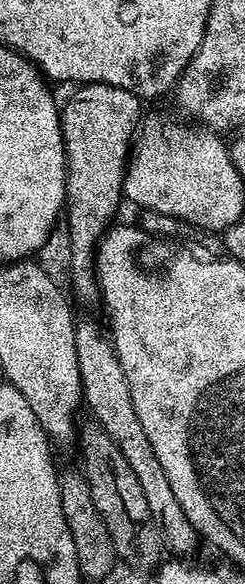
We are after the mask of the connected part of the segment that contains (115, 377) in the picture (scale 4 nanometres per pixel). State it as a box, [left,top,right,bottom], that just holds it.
[74,318,200,557]

